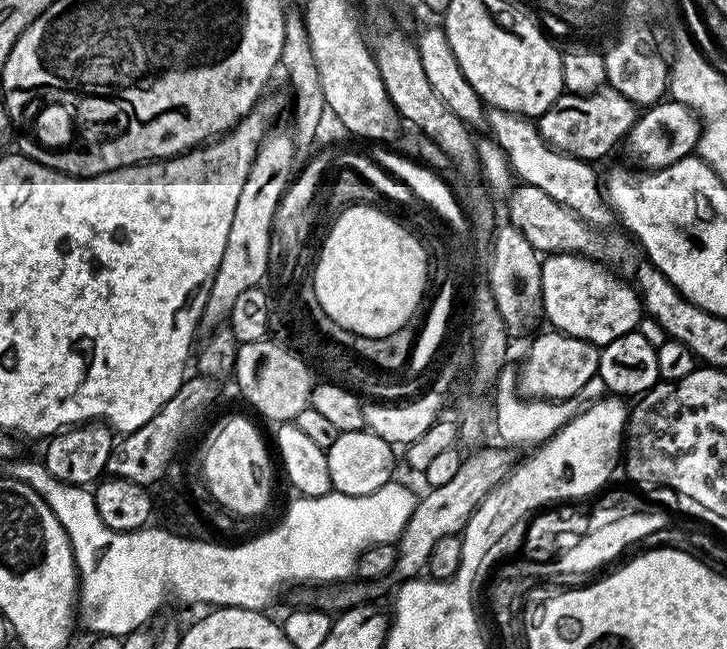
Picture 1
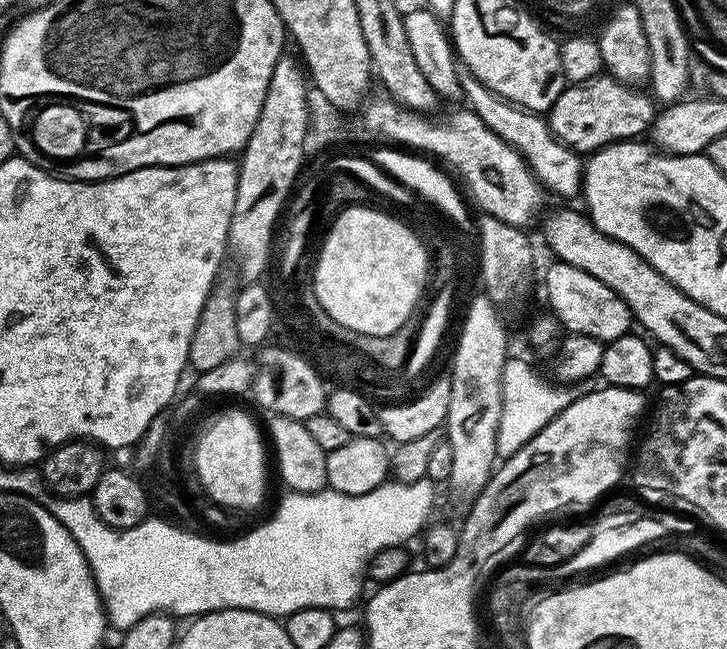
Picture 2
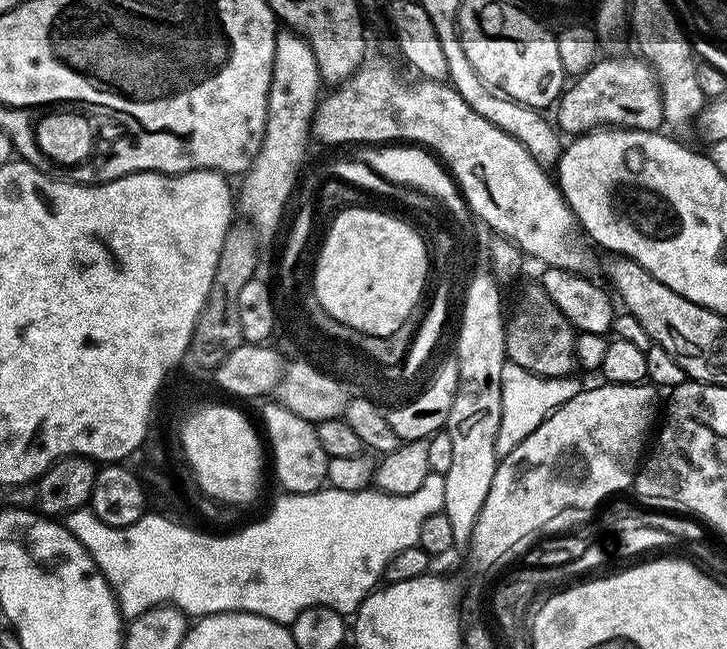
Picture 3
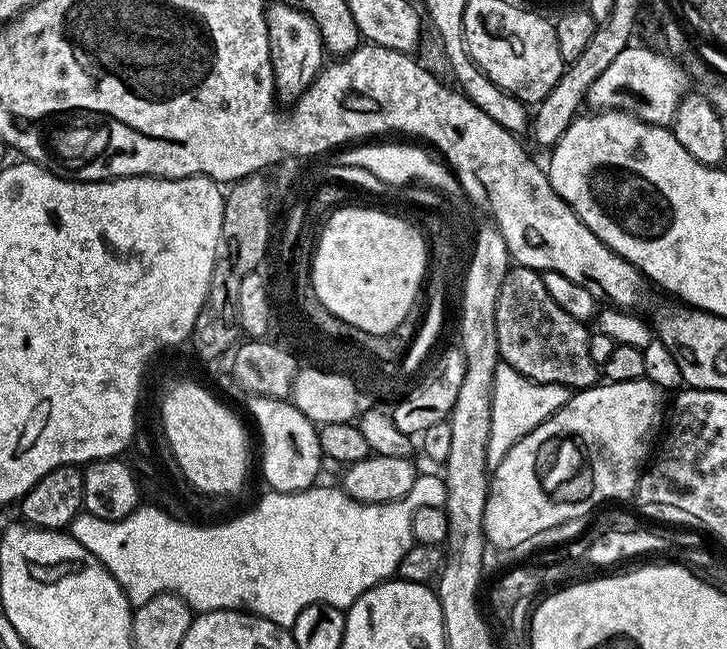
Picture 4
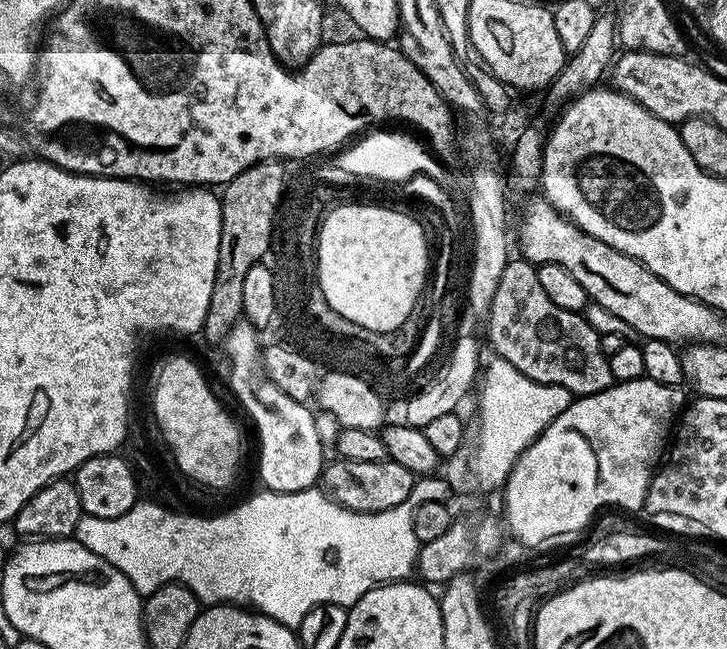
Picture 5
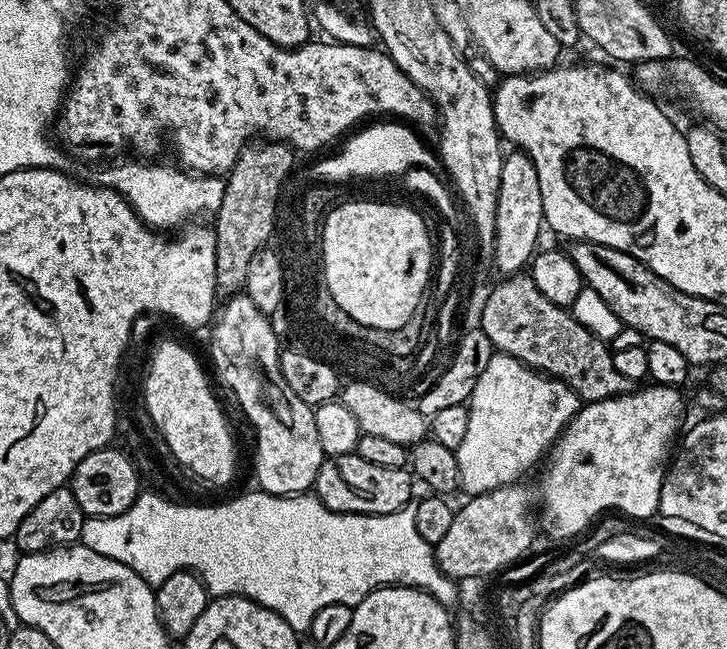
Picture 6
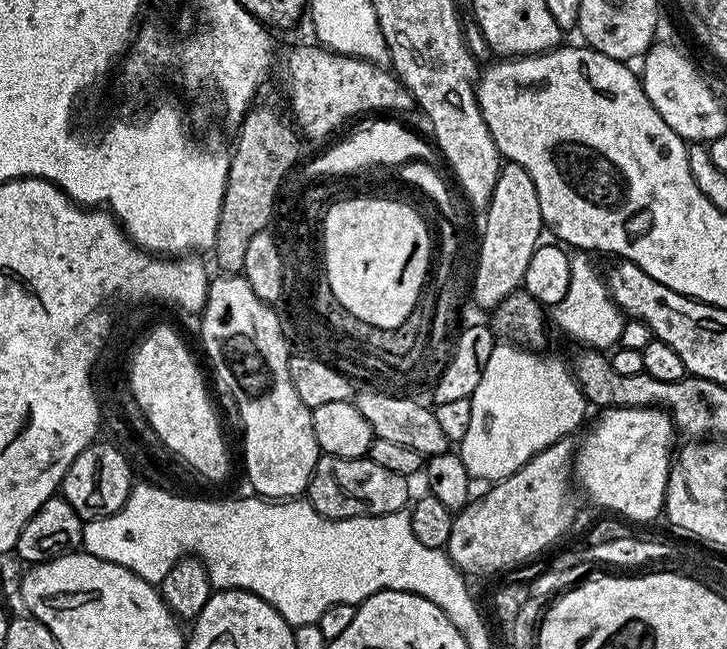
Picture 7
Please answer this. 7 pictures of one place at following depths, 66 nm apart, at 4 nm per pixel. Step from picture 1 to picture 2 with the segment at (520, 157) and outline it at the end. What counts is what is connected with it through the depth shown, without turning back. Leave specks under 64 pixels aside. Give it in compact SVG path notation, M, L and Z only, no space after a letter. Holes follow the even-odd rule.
M467 70L461 71L459 75L463 99L467 107L474 114L478 114L478 118L482 118L482 122L486 122L486 126L490 126L490 130L494 130L494 134L502 138L502 142L506 142L528 163L528 169L541 185L551 195L553 192L556 196L579 197L582 192L585 165L581 153L575 152L573 148L567 148L550 130L547 119L543 115L509 104L501 96L491 92L477 76Z

